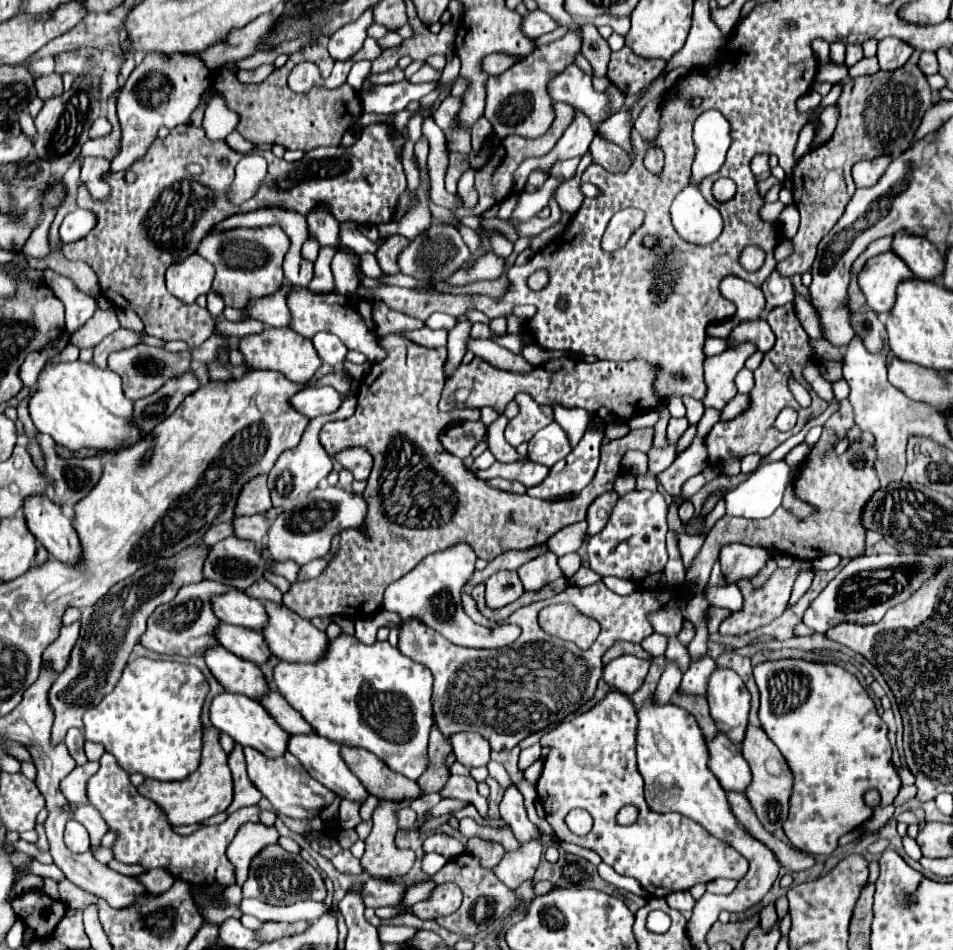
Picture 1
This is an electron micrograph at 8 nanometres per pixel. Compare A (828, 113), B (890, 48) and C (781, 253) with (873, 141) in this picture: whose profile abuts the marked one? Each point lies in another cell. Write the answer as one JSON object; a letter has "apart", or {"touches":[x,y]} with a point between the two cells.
{"A":{"touches":[833,131]},"B":{"touches":[899,67]},"C":{"touches":[790,254]}}

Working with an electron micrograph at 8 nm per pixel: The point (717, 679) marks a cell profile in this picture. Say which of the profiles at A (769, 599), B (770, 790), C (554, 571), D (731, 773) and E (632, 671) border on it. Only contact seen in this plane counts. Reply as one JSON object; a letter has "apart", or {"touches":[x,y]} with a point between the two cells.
{"A":"apart","B":{"touches":[745,735]},"C":"apart","D":{"touches":[729,739]},"E":"apart"}

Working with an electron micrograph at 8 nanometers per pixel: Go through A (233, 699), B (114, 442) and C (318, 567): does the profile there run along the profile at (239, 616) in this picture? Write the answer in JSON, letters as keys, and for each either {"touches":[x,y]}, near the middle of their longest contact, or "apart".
{"A":"apart","B":"apart","C":"apart"}

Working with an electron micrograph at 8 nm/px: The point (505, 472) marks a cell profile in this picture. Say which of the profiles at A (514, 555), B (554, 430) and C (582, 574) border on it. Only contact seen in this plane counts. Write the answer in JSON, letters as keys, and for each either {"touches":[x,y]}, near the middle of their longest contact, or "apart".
{"A":"apart","B":{"touches":[538,463]},"C":"apart"}

